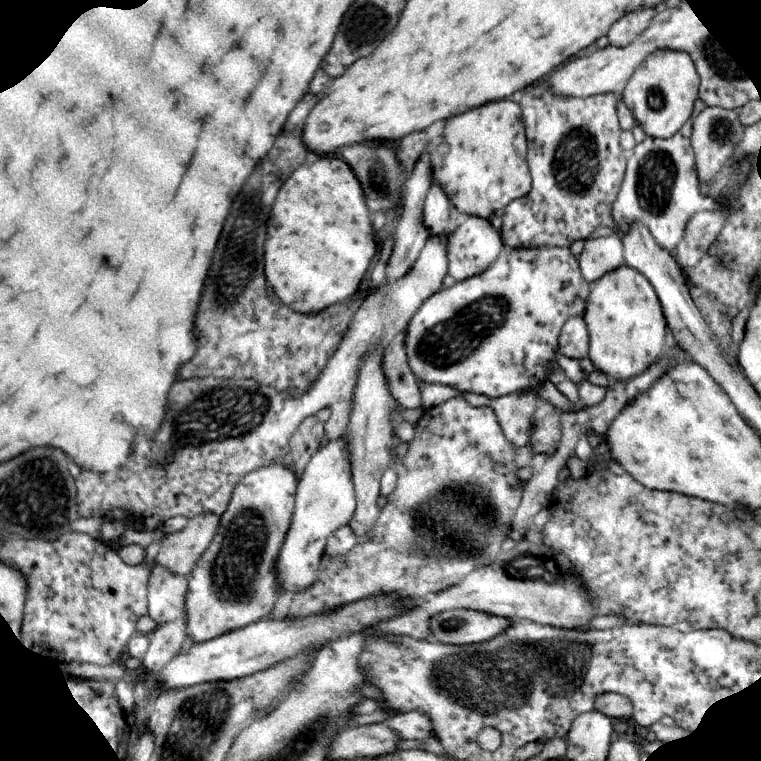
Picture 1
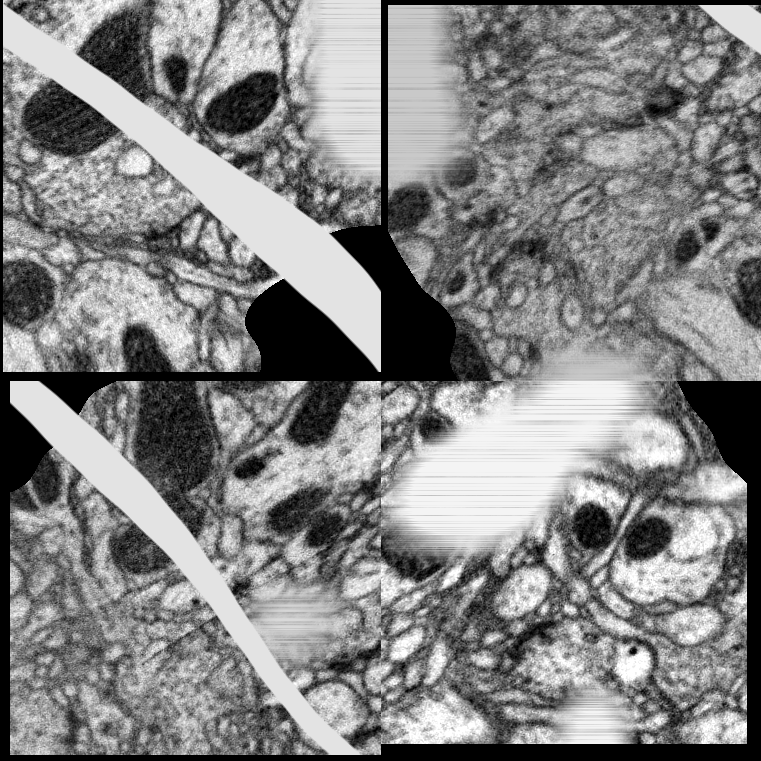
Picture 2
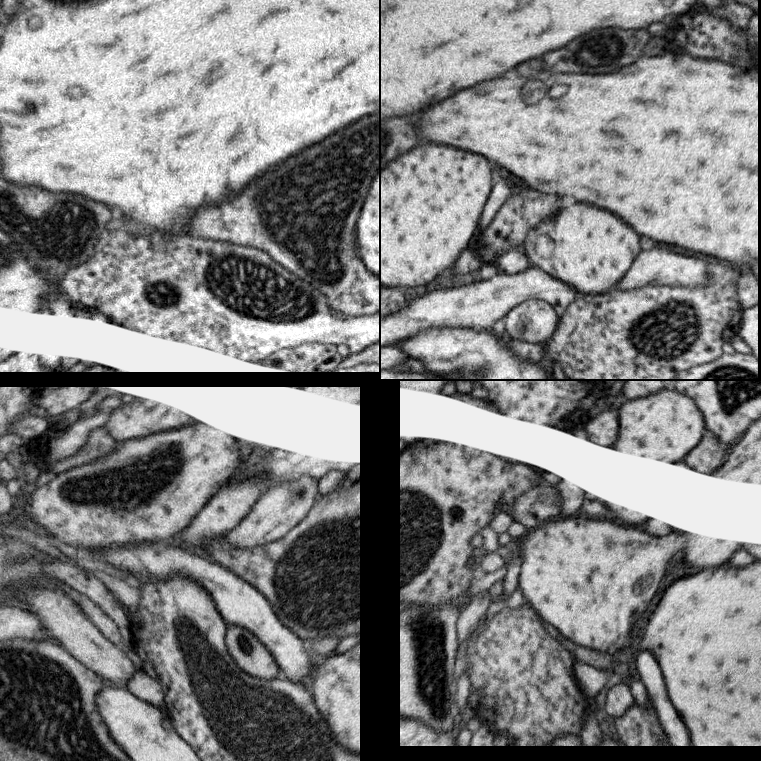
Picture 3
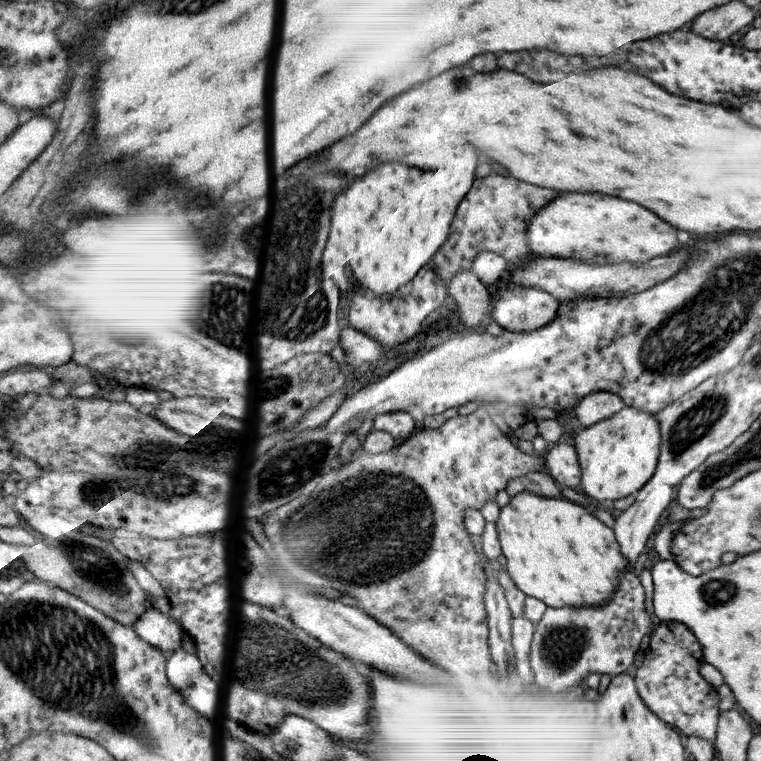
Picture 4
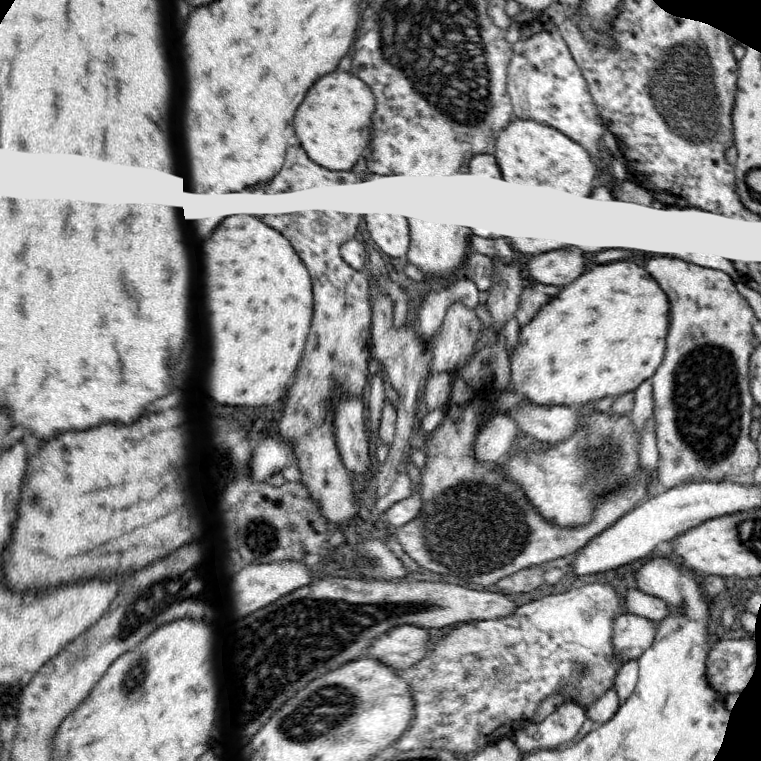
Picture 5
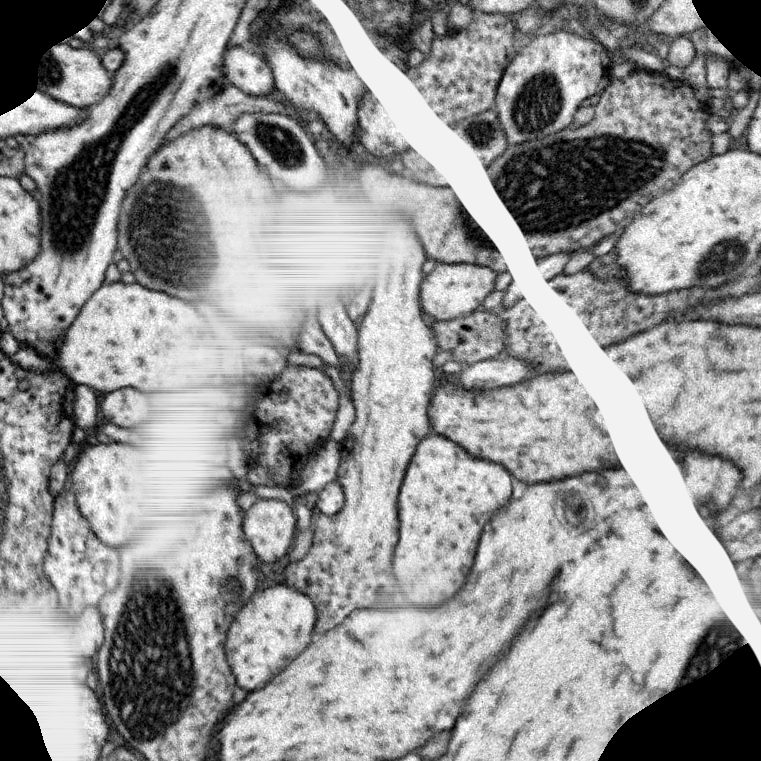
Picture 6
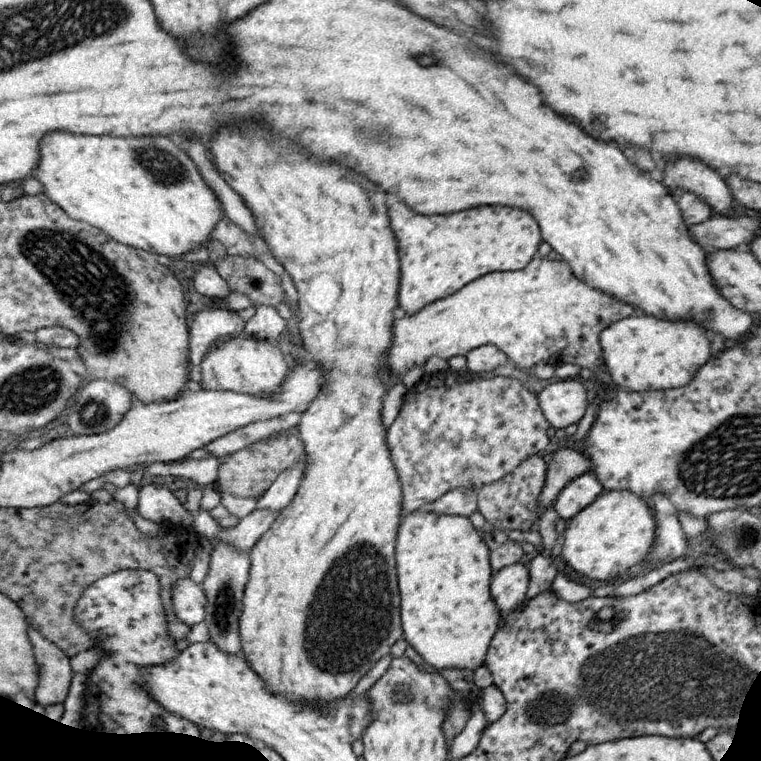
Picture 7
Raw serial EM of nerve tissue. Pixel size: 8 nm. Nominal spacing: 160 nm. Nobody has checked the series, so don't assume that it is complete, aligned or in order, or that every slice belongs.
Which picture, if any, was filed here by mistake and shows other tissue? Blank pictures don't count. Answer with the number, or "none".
2

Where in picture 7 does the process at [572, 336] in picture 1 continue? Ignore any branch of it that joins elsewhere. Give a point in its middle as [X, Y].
[510, 587]

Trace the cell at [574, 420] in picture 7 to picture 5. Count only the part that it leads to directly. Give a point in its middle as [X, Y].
[388, 226]

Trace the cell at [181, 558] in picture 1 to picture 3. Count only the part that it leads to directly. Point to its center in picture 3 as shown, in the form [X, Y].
[143, 417]

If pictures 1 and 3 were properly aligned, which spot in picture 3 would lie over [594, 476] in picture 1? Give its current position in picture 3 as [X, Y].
[509, 572]

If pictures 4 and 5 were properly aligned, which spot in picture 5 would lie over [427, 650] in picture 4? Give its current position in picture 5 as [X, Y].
[619, 514]

